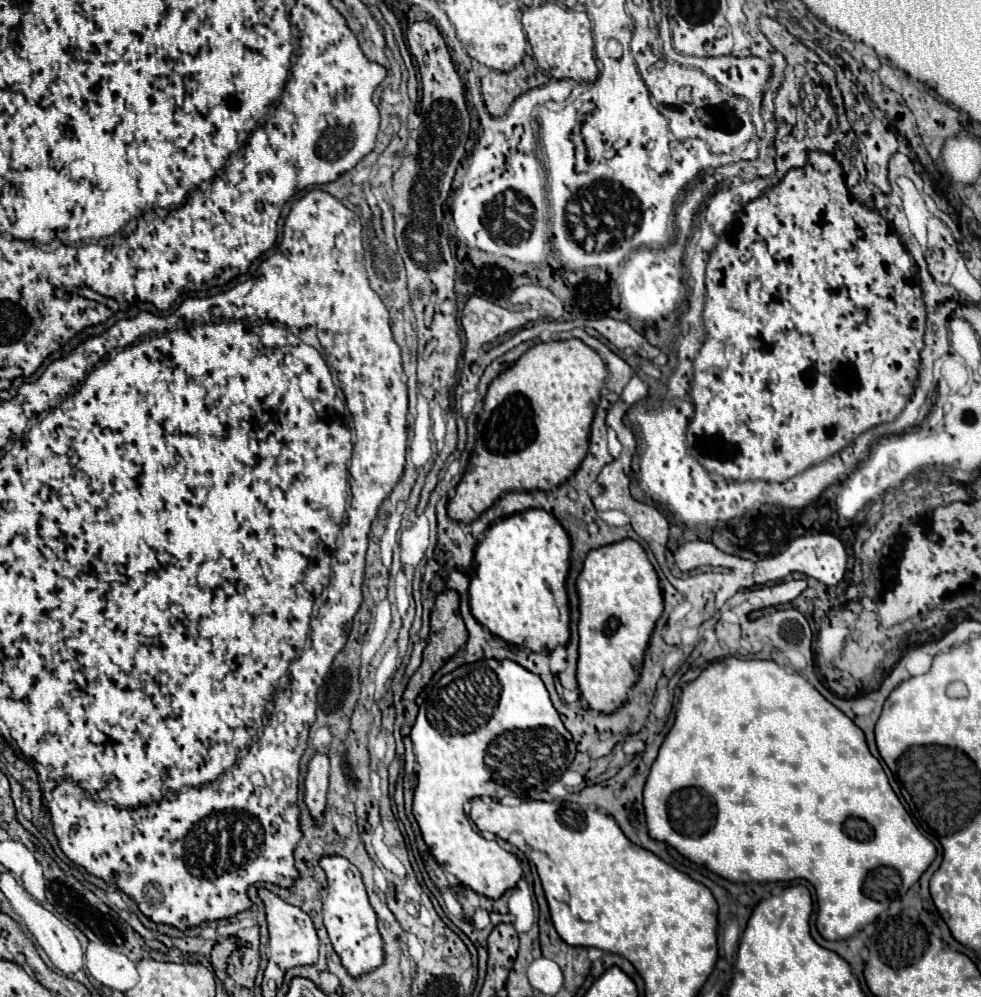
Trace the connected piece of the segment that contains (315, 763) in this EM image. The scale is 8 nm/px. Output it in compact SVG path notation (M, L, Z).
M316 752L314 758L308 764L308 774L306 774L306 780L304 780L304 786L306 786L306 806L310 808L310 814L314 818L322 816L322 812L326 808L328 774L330 774L328 754Z

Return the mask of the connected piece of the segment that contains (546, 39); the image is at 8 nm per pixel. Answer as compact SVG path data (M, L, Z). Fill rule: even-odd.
M548 2L536 8L528 8L522 14L522 24L534 50L538 66L556 80L572 78L576 82L594 82L598 78L598 66L594 60L592 26L586 12L576 12L560 4Z

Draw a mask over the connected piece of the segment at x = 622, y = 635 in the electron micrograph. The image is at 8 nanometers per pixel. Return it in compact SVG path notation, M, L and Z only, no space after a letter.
M622 540L616 544L608 544L604 548L592 550L586 560L584 568L576 580L578 596L580 596L580 658L578 658L578 686L586 704L604 714L612 714L620 708L626 698L628 690L638 680L638 668L644 662L644 652L656 620L662 614L662 590L658 586L658 576L636 540Z

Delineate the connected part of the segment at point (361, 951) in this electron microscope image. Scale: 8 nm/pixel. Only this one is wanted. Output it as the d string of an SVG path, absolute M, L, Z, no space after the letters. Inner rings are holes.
M324 856L320 865L324 868L329 887L327 899L323 903L323 923L336 954L342 960L342 966L354 978L374 972L380 964L384 964L384 942L378 932L378 916L368 902L360 870L344 856Z

